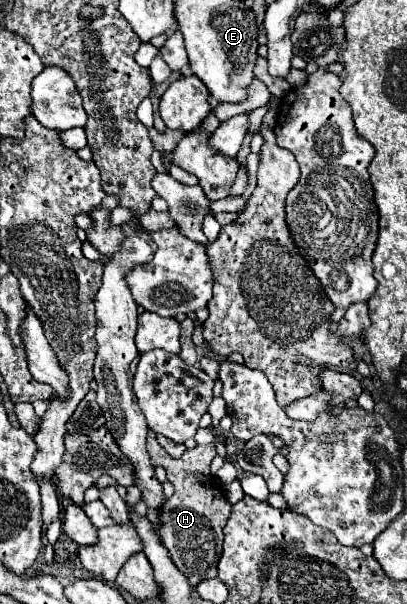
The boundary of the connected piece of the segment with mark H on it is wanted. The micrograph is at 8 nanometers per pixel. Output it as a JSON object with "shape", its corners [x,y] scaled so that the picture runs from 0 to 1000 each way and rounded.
{"shape":[[[381,715],[361,719],[361,748],[376,772],[410,778],[410,795],[425,801],[430,818],[396,838],[396,894],[410,904],[430,937],[484,970],[504,957],[533,954],[533,934],[548,911],[548,871],[568,851],[568,834],[548,811],[528,811],[528,791],[514,785],[514,768],[533,755],[528,738],[479,738],[455,745],[445,758],[420,758],[381,728]]]}

